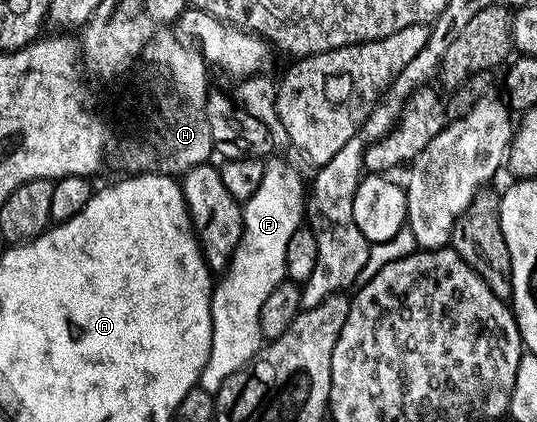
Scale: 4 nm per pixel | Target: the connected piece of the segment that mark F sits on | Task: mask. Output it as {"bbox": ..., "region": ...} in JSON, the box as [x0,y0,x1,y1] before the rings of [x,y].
{"bbox":[199,163,306,393],"region":[[[269,163],[254,198],[243,201],[244,229],[232,260],[212,289],[212,345],[200,375],[199,387],[216,393],[242,366],[246,366],[262,347],[258,314],[270,290],[285,279],[286,245],[294,230],[302,227],[306,216],[306,184],[292,168]]]}

